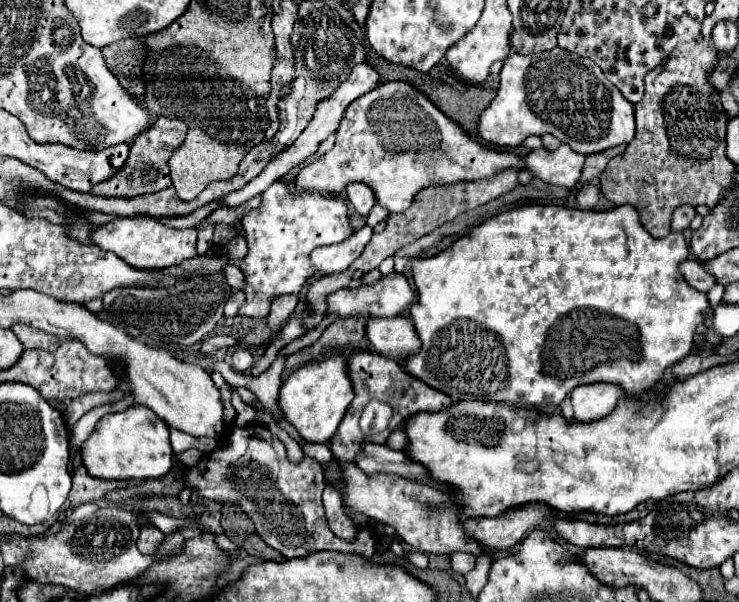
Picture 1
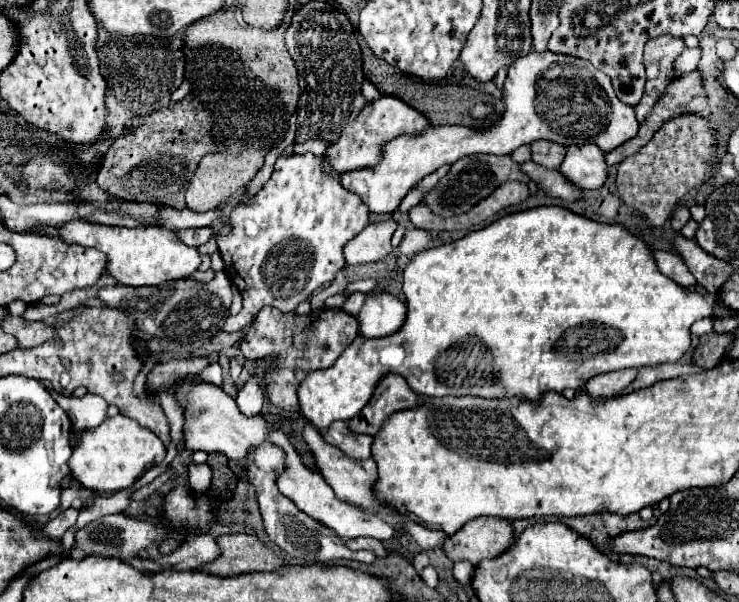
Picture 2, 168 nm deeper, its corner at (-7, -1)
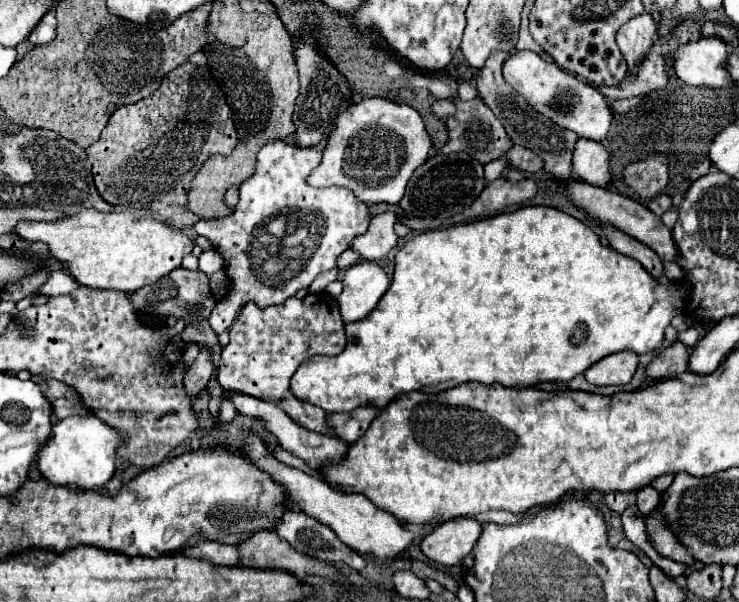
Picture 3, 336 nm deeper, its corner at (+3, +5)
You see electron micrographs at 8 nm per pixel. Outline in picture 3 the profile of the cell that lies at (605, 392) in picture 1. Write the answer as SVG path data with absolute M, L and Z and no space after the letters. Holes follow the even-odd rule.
M612 354L596 362L596 366L584 372L586 380L594 386L610 386L610 384L628 384L638 366L638 354Z

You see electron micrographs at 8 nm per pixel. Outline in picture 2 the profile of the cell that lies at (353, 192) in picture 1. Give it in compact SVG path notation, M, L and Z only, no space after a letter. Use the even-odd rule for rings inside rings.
M530 52L508 68L504 92L504 118L490 130L430 126L412 136L398 136L382 146L382 160L374 168L346 172L340 176L340 184L358 194L368 204L370 212L392 214L424 176L432 174L442 164L454 164L462 156L512 154L518 146L540 138L562 146L594 142L602 152L610 152L638 132L634 108L622 104L614 94L610 80L580 58L552 52Z

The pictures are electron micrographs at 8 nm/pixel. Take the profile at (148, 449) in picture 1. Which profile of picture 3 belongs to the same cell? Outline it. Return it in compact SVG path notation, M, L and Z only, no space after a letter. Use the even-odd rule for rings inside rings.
M94 414L70 416L54 424L48 446L40 452L38 468L42 476L56 486L78 486L82 490L102 488L120 464L118 448L124 442L122 434Z

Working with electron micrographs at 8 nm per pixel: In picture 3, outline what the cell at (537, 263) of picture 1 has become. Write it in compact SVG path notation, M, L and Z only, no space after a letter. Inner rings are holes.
M526 206L478 222L418 234L396 252L394 260L396 266L394 266L392 284L384 294L384 298L380 300L380 306L364 322L346 326L346 340L348 340L346 348L338 356L310 358L308 362L304 362L304 366L300 366L300 370L296 370L296 374L290 380L290 388L298 400L320 406L322 410L332 414L332 412L350 412L368 402L376 404L378 408L384 408L392 398L404 392L422 390L422 392L437 394L442 390L454 388L462 382L484 382L484 384L498 382L502 386L534 386L540 382L568 382L578 374L586 372L592 364L596 364L608 354L622 352L622 350L632 350L636 354L650 354L660 350L664 344L664 330L670 326L674 316L684 314L688 292L692 290L686 282L658 284L658 280L652 278L644 270L644 266L640 266L640 262L624 254L618 254L610 246L604 246L600 242L600 236L592 228L550 206Z

